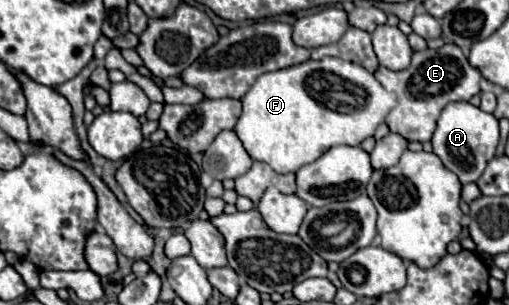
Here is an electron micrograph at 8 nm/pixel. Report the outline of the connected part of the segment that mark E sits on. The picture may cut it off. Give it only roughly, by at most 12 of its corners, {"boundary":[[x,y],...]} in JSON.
{"boundary":[[453,44],[413,52],[375,78],[397,96],[385,118],[407,140],[431,140],[449,102],[479,94],[481,74]]}

